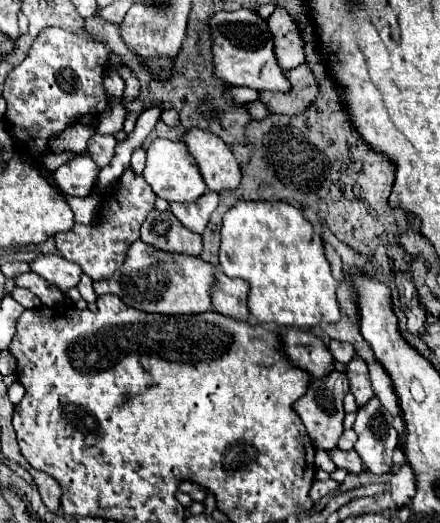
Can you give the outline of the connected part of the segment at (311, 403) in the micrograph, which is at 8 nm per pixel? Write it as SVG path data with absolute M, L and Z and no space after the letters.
M332 372L328 378L312 378L312 384L308 386L308 392L294 404L294 410L302 418L312 442L320 450L334 450L338 444L338 438L342 434L342 420L344 420L344 408L342 398L350 390L348 378L342 372Z

